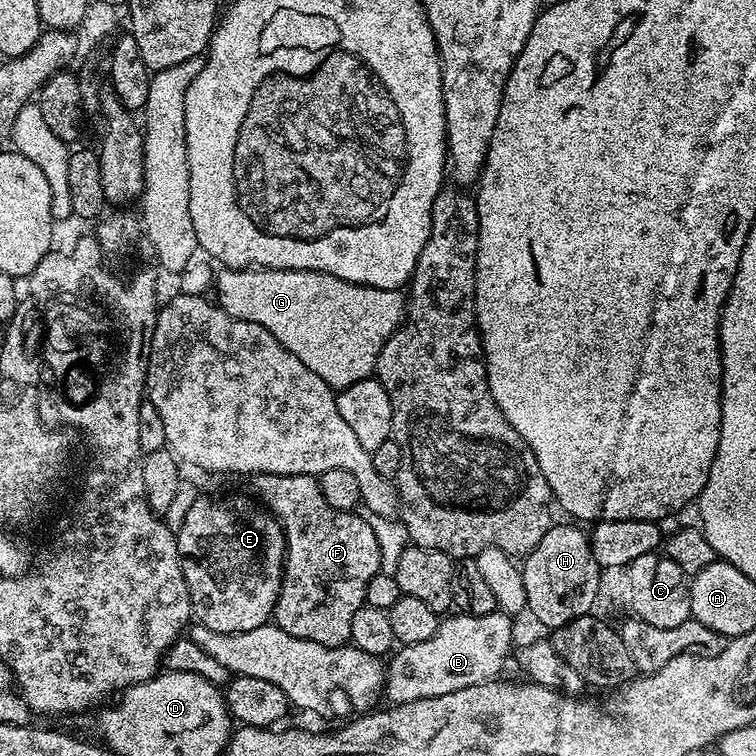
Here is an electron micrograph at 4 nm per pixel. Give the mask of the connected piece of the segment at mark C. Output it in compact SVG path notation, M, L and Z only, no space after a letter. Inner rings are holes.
M659 551L642 554L626 566L610 566L600 573L597 601L617 604L628 611L629 617L650 622L650 626L682 626L692 619L690 590L692 585L688 573L670 557Z

